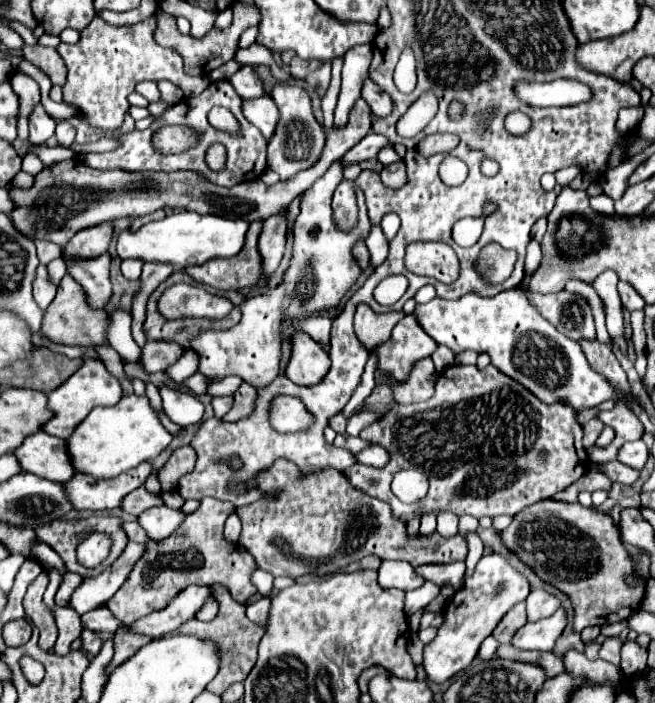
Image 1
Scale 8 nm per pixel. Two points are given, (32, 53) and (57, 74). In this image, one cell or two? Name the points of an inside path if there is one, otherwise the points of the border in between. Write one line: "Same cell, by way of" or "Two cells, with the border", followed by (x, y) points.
Same cell, by way of (46, 64)

